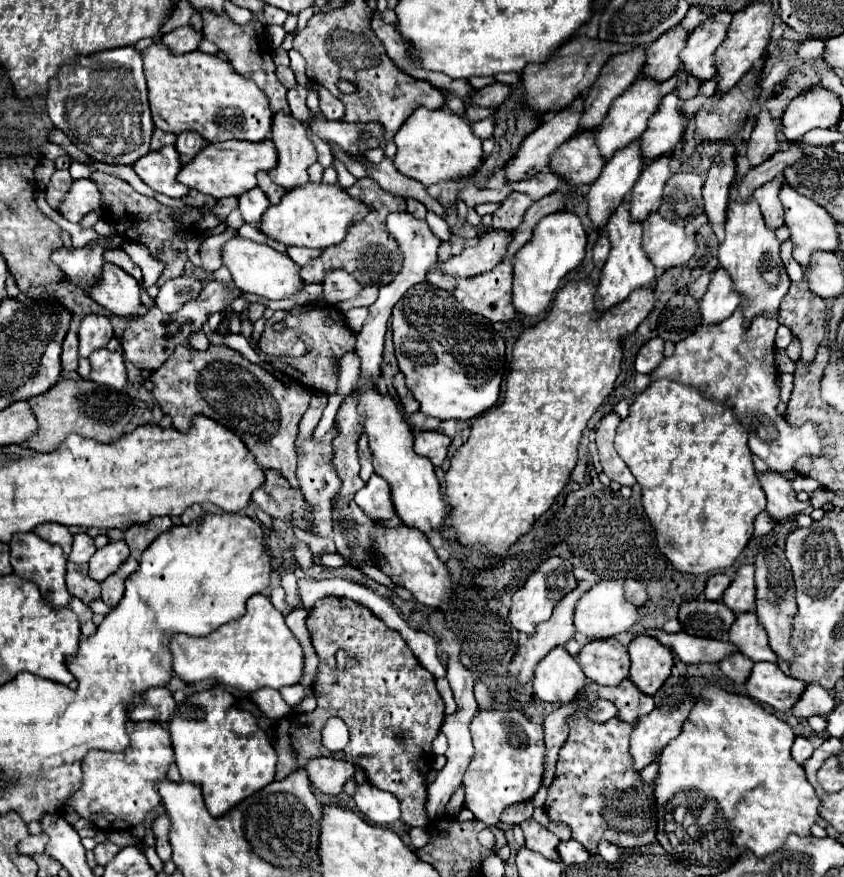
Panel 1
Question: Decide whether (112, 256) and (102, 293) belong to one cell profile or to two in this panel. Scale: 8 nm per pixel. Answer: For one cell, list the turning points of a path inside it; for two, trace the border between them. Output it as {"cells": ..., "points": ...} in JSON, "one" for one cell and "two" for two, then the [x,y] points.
{"cells":"two","points":[[105,261],[117,264],[122,270],[131,274],[138,281]]}

